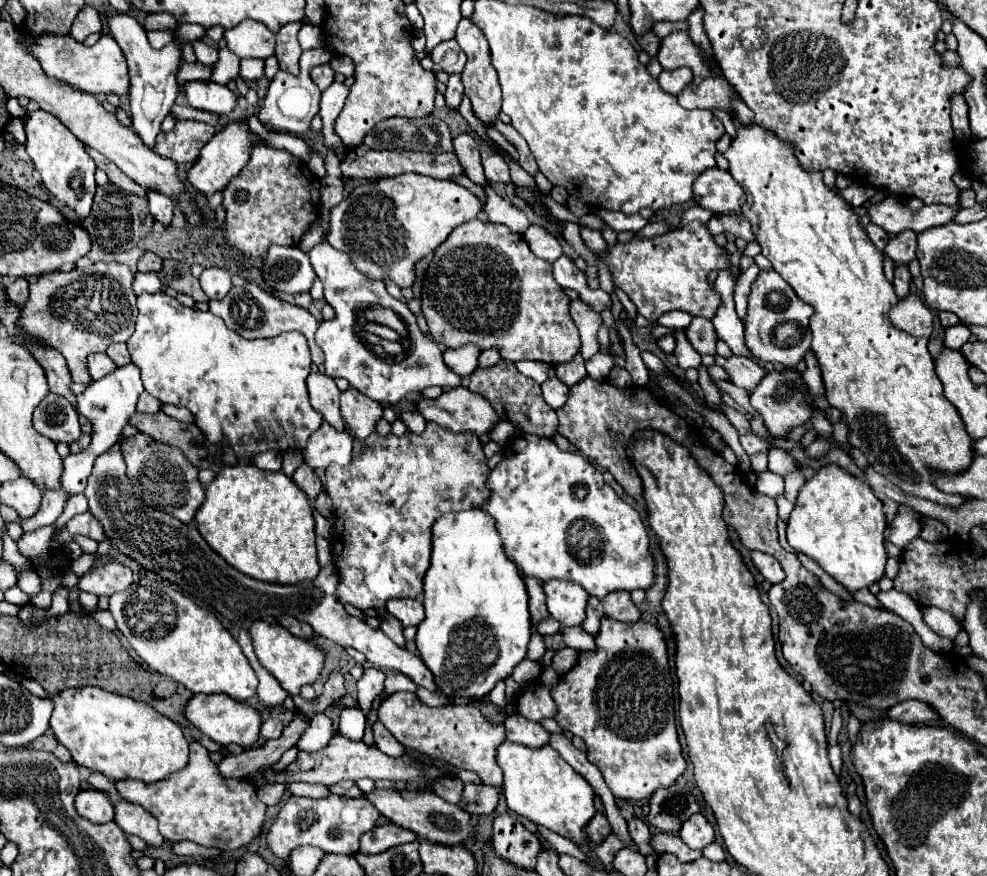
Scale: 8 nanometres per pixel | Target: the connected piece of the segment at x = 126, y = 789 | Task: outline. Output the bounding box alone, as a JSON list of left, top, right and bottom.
[114,742,266,852]

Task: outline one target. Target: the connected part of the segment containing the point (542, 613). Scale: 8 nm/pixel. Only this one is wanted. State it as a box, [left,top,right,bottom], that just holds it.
[526,578,550,630]

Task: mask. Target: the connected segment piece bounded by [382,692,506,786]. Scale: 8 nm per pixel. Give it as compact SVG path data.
M394 692L382 700L382 724L390 730L390 734L404 746L414 752L420 752L424 756L430 756L434 760L446 762L454 768L460 770L470 770L480 776L484 784L490 786L502 786L502 770L496 764L496 746L506 738L504 736L504 726L490 724L482 712L478 710L476 704L466 704L466 706L446 706L446 708L430 708L414 692Z

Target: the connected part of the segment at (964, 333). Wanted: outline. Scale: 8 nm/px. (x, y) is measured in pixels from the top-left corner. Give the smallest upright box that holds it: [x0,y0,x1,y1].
[944,324,970,350]

